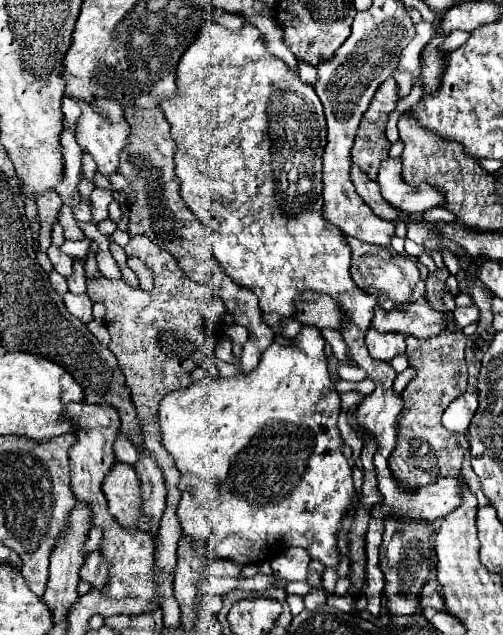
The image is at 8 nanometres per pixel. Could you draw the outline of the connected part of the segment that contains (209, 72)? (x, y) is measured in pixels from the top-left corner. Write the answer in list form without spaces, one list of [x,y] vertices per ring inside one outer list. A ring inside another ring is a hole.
[[[211,20],[211,22],[207,22],[207,24],[203,26],[199,38],[187,48],[187,52],[183,54],[183,58],[181,58],[181,62],[179,62],[179,66],[177,66],[177,96],[175,96],[173,100],[163,100],[163,102],[161,102],[161,108],[163,108],[163,112],[165,112],[167,122],[171,124],[171,138],[173,138],[175,144],[177,144],[177,146],[175,146],[175,172],[177,172],[177,178],[181,180],[181,198],[187,202],[187,208],[197,216],[197,220],[203,224],[203,228],[205,228],[205,238],[207,238],[209,244],[211,244],[211,254],[217,256],[217,260],[219,260],[219,264],[225,268],[227,276],[231,276],[233,282],[237,282],[237,284],[241,284],[241,286],[245,286],[245,288],[251,288],[251,290],[257,294],[259,306],[261,306],[261,310],[263,310],[263,320],[265,320],[265,324],[269,324],[273,330],[279,330],[281,318],[283,318],[283,316],[291,318],[291,316],[295,314],[295,298],[297,298],[301,292],[305,292],[305,290],[329,294],[333,300],[337,300],[337,304],[339,304],[339,306],[343,308],[343,312],[347,314],[347,322],[345,322],[345,326],[343,326],[343,338],[345,338],[345,342],[347,342],[347,356],[349,356],[359,368],[363,368],[363,370],[369,374],[369,378],[377,384],[377,390],[375,390],[373,394],[369,394],[369,396],[357,406],[355,416],[357,416],[357,422],[359,422],[361,430],[363,430],[363,432],[371,432],[371,434],[377,438],[377,442],[379,442],[379,450],[377,450],[377,454],[375,454],[375,468],[377,468],[377,486],[379,486],[379,492],[381,492],[381,496],[383,496],[383,502],[377,504],[377,506],[371,510],[371,526],[369,526],[369,530],[367,530],[367,546],[365,546],[365,550],[367,550],[367,584],[365,584],[367,610],[369,610],[373,616],[379,616],[381,594],[383,594],[383,584],[385,584],[383,572],[381,572],[381,568],[379,568],[379,546],[381,546],[381,534],[383,534],[383,530],[381,530],[383,518],[391,514],[391,516],[397,516],[397,518],[413,518],[413,520],[429,520],[429,522],[435,522],[437,518],[447,516],[451,510],[455,510],[455,508],[463,502],[463,500],[461,500],[461,488],[463,488],[467,482],[465,482],[463,478],[441,478],[437,484],[429,484],[429,486],[423,486],[423,488],[411,492],[411,490],[403,490],[403,488],[397,484],[397,480],[393,478],[393,474],[391,474],[391,470],[389,470],[389,466],[387,466],[387,458],[389,458],[389,454],[391,454],[391,450],[395,448],[395,442],[397,442],[397,420],[399,420],[401,410],[403,410],[403,400],[393,392],[395,370],[391,368],[391,364],[371,358],[371,354],[369,354],[369,350],[367,350],[367,346],[365,346],[365,332],[367,332],[369,322],[371,322],[371,318],[373,318],[373,310],[375,310],[375,306],[377,306],[377,296],[363,292],[363,290],[353,282],[353,278],[351,278],[351,274],[349,274],[349,266],[351,266],[351,250],[349,250],[349,246],[347,246],[347,242],[345,242],[345,236],[343,236],[343,232],[341,232],[339,228],[331,226],[331,224],[323,218],[323,212],[321,212],[321,210],[323,210],[323,206],[321,206],[321,204],[323,204],[323,196],[321,196],[321,194],[323,194],[323,182],[321,182],[321,162],[323,162],[323,160],[321,160],[321,158],[323,158],[323,150],[325,150],[325,144],[327,144],[327,126],[325,126],[325,114],[323,114],[321,100],[319,100],[319,96],[315,94],[313,86],[301,82],[299,76],[295,78],[295,74],[287,68],[287,64],[285,64],[281,58],[277,58],[277,56],[273,56],[273,54],[267,52],[265,40],[263,40],[261,32],[259,32],[253,24],[247,22],[247,24],[243,24],[241,30],[231,32],[231,30],[223,28],[221,24],[217,24],[217,22]]]

